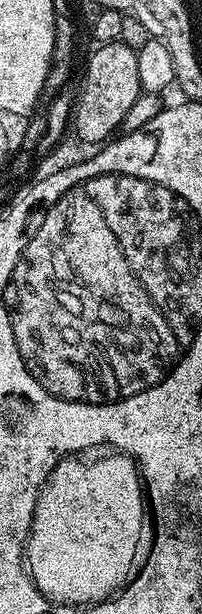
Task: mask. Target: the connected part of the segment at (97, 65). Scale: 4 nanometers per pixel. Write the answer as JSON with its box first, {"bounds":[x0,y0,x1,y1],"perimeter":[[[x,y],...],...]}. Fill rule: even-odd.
{"bounds":[71,41,143,145],"perimeter":[[[120,41],[103,43],[96,49],[85,67],[85,80],[81,83],[81,96],[78,94],[75,99],[71,127],[83,142],[101,145],[120,128],[123,117],[127,117],[131,105],[135,105],[143,92],[139,85],[137,52]]]}

